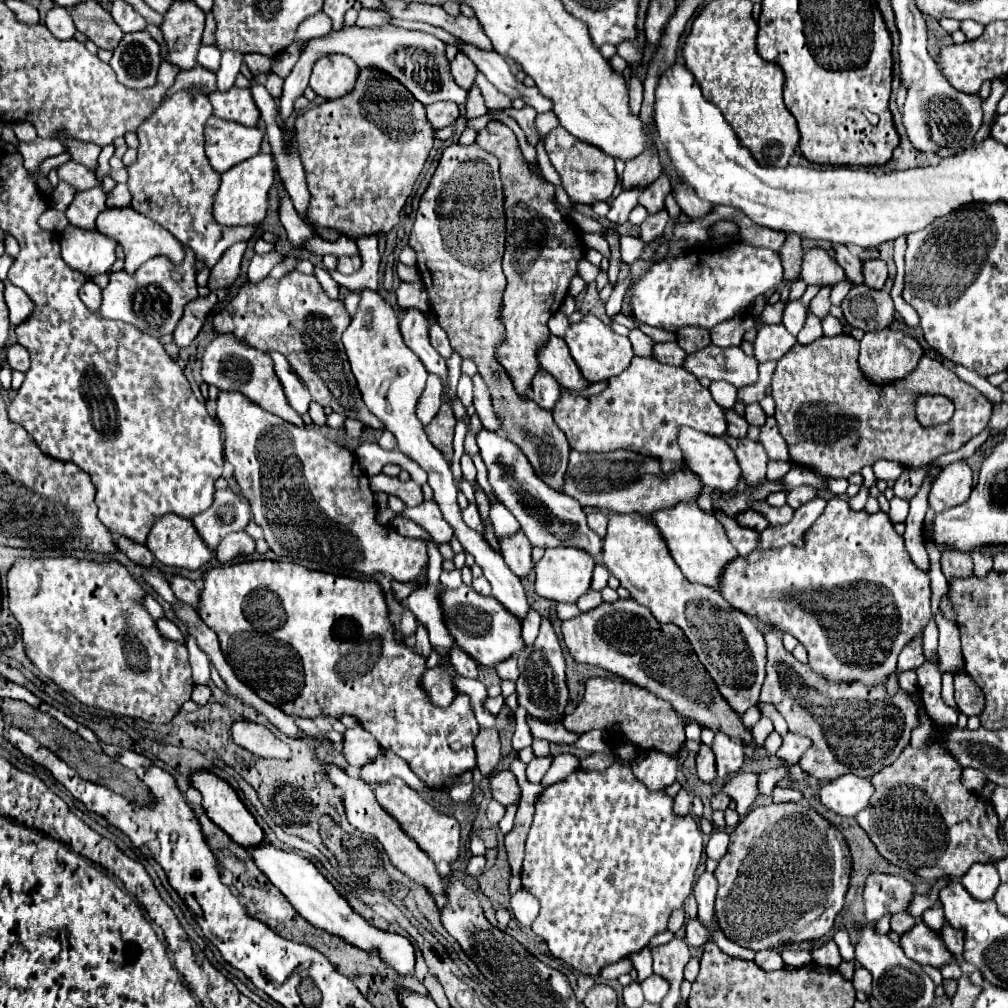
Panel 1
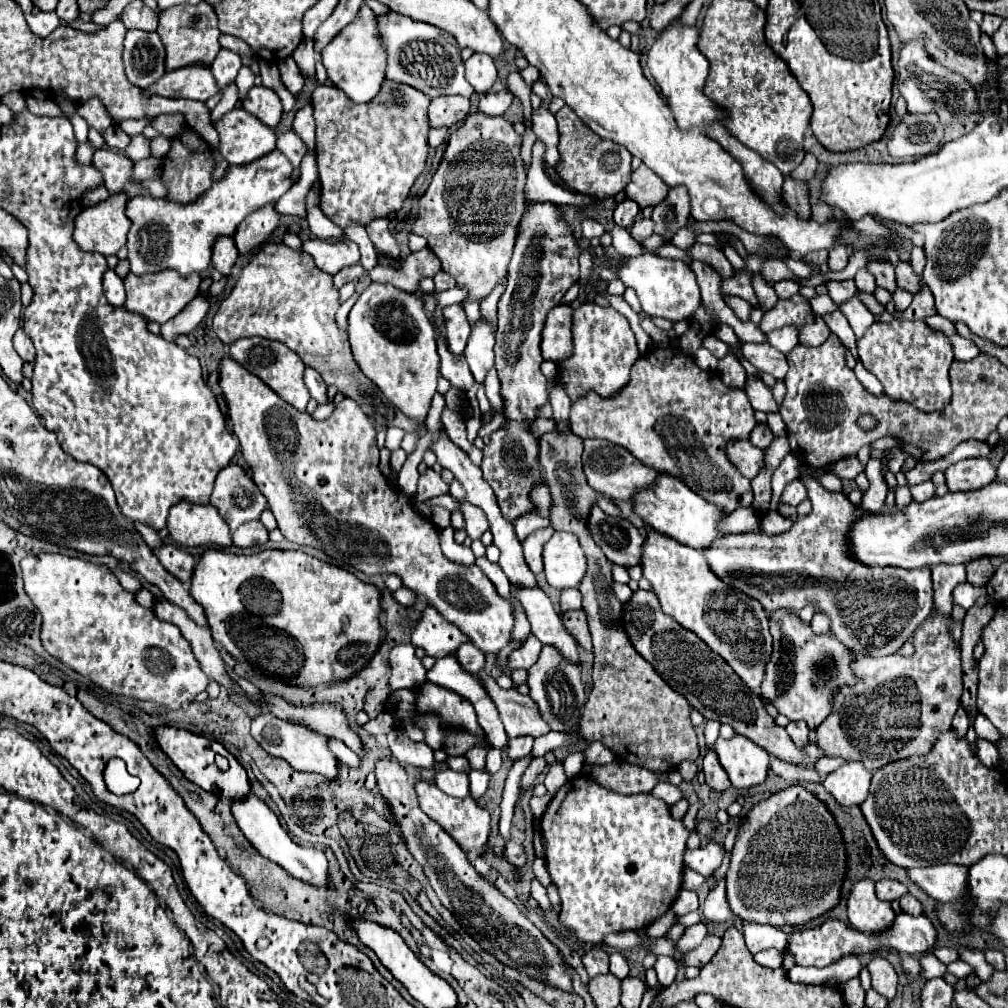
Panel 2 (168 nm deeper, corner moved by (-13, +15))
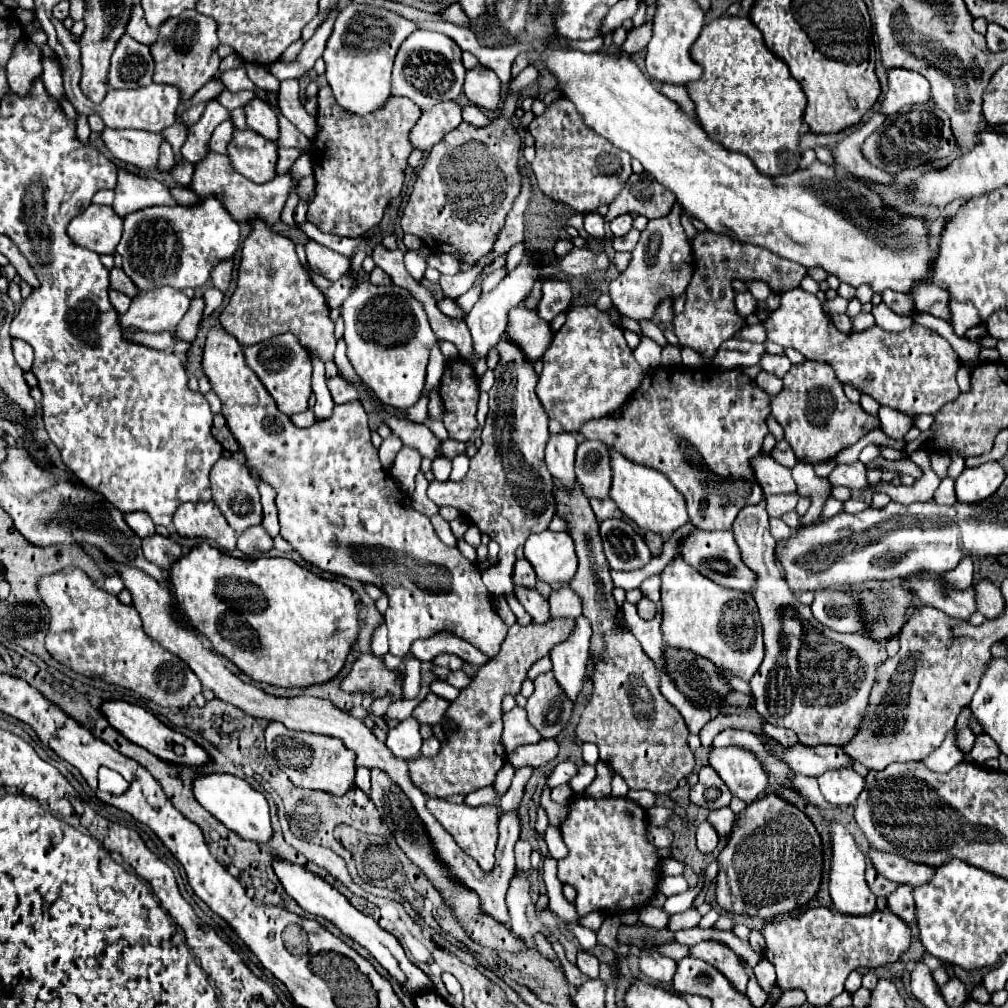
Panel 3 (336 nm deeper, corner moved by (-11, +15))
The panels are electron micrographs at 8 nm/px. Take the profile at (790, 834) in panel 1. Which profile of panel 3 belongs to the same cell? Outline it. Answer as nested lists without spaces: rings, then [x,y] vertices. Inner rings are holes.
[[[765,795],[763,799],[747,805],[737,817],[731,831],[731,837],[723,851],[717,857],[719,873],[717,873],[717,903],[721,909],[743,919],[765,921],[777,915],[791,913],[799,905],[807,905],[819,889],[821,871],[823,871],[823,849],[821,837],[817,835],[813,823],[799,811],[795,805],[785,803],[777,795]]]

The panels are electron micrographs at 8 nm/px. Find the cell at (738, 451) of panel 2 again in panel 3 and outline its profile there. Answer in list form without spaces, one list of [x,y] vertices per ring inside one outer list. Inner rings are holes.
[[[759,455],[753,459],[753,469],[757,475],[759,485],[763,487],[765,495],[783,495],[783,493],[797,493],[795,481],[791,477],[791,469],[779,465],[771,457]]]

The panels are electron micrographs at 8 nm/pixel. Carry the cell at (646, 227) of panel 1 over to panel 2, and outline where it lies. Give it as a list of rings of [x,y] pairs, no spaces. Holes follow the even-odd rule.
[[[641,219],[641,221],[635,221],[633,229],[631,229],[631,235],[637,239],[637,241],[643,241],[647,237],[653,235],[653,221],[651,219]]]

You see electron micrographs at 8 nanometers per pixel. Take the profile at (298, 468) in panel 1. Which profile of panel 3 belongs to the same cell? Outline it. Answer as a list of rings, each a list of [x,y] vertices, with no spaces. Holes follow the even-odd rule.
[[[221,327],[209,329],[201,367],[211,383],[211,389],[223,403],[221,415],[239,441],[251,469],[255,469],[259,479],[267,481],[277,491],[275,503],[279,509],[281,537],[307,563],[333,575],[371,583],[387,593],[389,609],[383,617],[389,627],[389,653],[407,657],[409,645],[415,639],[427,639],[439,631],[447,631],[469,641],[487,657],[495,657],[499,653],[507,635],[507,625],[497,615],[493,595],[487,593],[487,587],[481,581],[481,567],[465,559],[457,547],[441,543],[429,517],[417,513],[395,481],[383,471],[377,449],[371,443],[367,413],[359,401],[335,405],[331,419],[305,429],[295,427],[289,417],[277,409],[273,397],[247,367],[243,347]]]

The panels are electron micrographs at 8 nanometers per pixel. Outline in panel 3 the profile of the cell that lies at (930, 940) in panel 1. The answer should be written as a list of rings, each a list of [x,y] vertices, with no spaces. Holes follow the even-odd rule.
[[[809,907],[807,911],[793,917],[783,917],[781,921],[767,921],[761,929],[761,935],[765,939],[763,957],[775,967],[777,985],[783,991],[785,989],[805,991],[807,1001],[811,1005],[827,1005],[833,997],[841,995],[845,979],[857,967],[879,967],[879,965],[895,963],[899,955],[905,949],[909,949],[911,943],[909,927],[889,911],[875,911],[869,913],[867,917],[847,917],[829,907]]]

